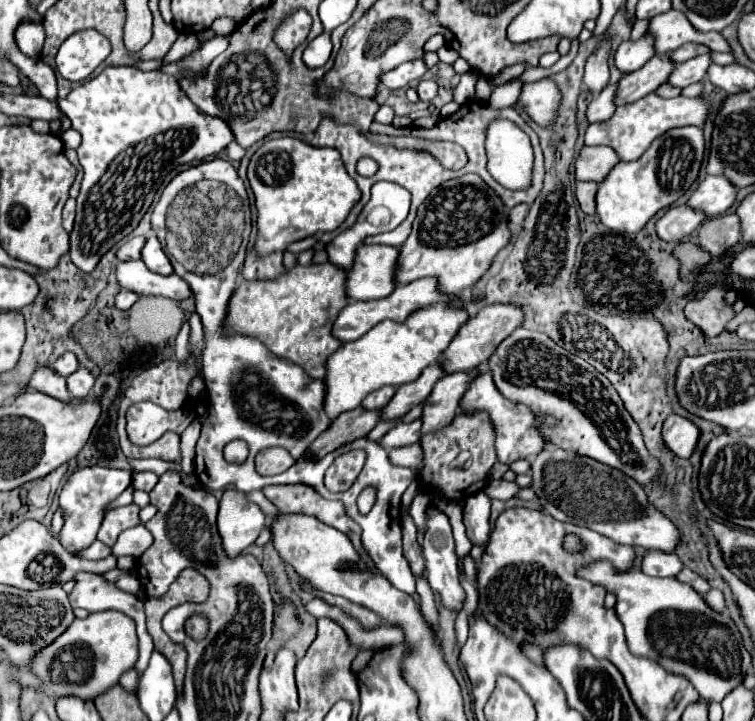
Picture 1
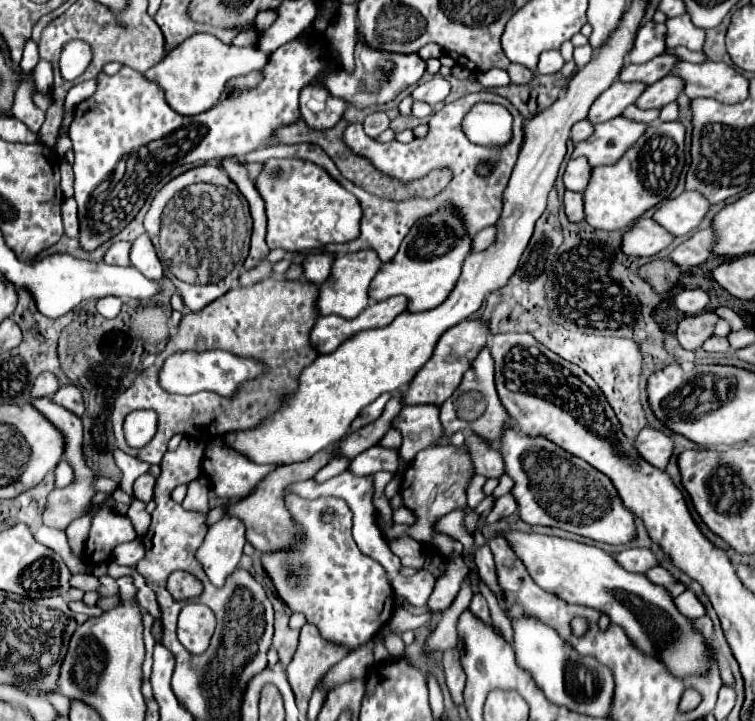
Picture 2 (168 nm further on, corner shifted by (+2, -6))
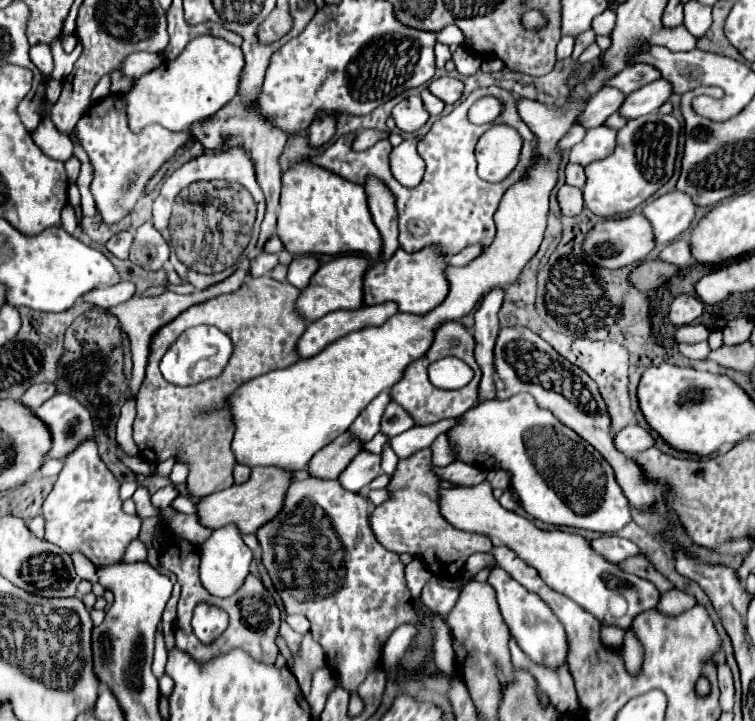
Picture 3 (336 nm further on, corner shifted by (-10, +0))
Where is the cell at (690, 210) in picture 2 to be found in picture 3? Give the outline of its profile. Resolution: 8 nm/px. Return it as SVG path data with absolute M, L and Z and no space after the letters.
M668 192L664 196L654 198L652 202L646 202L642 208L642 214L652 224L654 242L666 244L680 236L680 232L688 232L690 224L694 220L696 206L692 204L692 198L684 192Z

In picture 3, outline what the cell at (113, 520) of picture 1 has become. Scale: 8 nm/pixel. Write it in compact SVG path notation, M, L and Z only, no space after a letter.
M82 442L68 458L64 458L64 468L42 504L42 516L46 520L44 538L68 554L84 554L96 568L122 562L126 546L140 534L142 520L122 510L118 490L120 482L100 460L96 442Z

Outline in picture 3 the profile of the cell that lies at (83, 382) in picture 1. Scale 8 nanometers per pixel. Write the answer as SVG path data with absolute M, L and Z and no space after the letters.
M52 396L34 410L34 416L44 420L52 432L52 448L46 458L66 458L76 444L94 436L90 412L72 396Z

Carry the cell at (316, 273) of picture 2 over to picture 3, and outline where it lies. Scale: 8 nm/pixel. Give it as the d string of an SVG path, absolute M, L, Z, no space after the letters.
M298 256L290 262L286 280L296 286L298 290L304 290L312 278L312 274L318 270L318 262L312 256Z

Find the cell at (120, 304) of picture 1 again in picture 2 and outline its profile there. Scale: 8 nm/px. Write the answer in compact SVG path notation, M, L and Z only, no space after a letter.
M108 296L108 298L100 298L98 304L96 304L98 312L104 316L104 318L116 318L120 314L120 308L122 308L122 300L116 298L116 296Z

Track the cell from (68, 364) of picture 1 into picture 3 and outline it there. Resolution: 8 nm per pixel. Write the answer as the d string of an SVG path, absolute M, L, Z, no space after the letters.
M36 384L36 386L32 386L32 388L28 388L24 392L24 396L20 398L20 402L26 404L28 410L36 410L42 402L46 402L54 394L56 394L54 384Z

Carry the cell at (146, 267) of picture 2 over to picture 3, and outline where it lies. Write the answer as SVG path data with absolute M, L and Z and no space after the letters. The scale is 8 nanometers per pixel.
M144 222L136 234L130 248L130 260L146 270L160 270L168 262L170 248L162 234L154 228L152 222Z

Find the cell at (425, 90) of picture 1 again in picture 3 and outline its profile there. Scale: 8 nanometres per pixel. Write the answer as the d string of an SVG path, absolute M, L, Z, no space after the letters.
M442 76L442 78L432 80L428 90L434 96L438 96L440 100L444 100L446 104L456 104L462 98L464 84L458 78L454 78L454 76Z

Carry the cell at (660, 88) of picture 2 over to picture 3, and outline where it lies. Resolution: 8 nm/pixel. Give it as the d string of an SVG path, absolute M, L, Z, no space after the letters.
M660 78L636 92L628 94L624 100L624 106L618 108L618 114L630 120L630 118L638 118L638 116L656 112L668 100L670 94L672 94L670 82Z

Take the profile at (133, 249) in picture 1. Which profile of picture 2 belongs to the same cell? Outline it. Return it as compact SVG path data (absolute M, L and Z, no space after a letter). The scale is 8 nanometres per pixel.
M116 242L110 246L110 250L104 256L106 264L116 264L116 266L128 266L128 250L130 250L130 242Z

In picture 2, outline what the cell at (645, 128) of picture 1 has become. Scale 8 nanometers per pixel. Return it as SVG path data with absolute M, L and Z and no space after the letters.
M618 116L594 128L588 140L576 144L572 158L586 156L592 166L608 166L618 162L648 130L646 122L630 122L630 118Z

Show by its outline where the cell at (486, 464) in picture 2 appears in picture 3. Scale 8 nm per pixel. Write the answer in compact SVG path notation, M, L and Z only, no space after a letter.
M440 420L436 424L430 424L430 426L414 426L410 428L408 432L402 432L400 436L394 436L390 440L394 452L398 454L398 458L406 458L408 454L414 454L416 450L422 450L422 448L430 448L432 442L436 440L438 434L446 432L448 428L452 428L458 420Z

